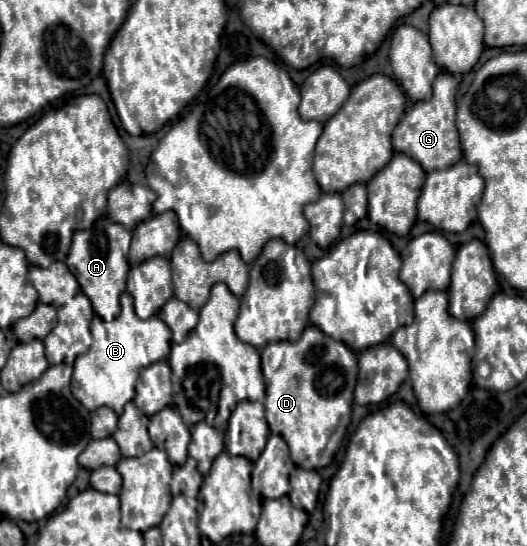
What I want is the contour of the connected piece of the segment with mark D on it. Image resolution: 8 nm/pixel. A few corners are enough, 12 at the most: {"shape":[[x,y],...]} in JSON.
{"shape":[[308,326],[262,352],[266,420],[292,462],[332,462],[356,356]]}

